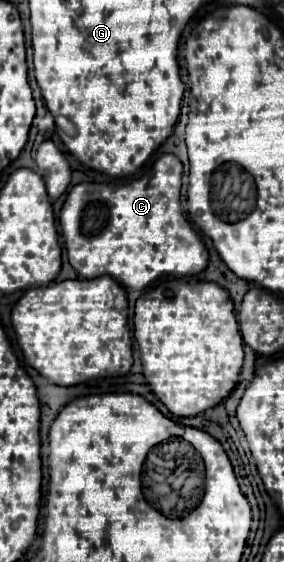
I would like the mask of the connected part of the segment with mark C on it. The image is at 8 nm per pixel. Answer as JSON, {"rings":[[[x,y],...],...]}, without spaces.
{"rings":[[[167,153],[167,155],[161,155],[161,157],[157,159],[157,163],[155,163],[153,169],[155,169],[153,175],[145,175],[145,177],[141,177],[141,179],[135,179],[135,181],[121,186],[112,186],[105,183],[79,183],[79,185],[75,185],[75,187],[69,191],[69,195],[67,195],[67,199],[65,199],[63,207],[61,207],[59,223],[61,223],[61,231],[63,231],[63,239],[65,239],[69,263],[71,263],[71,267],[73,267],[81,277],[85,277],[85,279],[95,279],[95,277],[101,277],[101,275],[109,275],[109,277],[113,277],[115,281],[119,281],[123,287],[129,287],[129,289],[145,289],[149,283],[153,283],[153,281],[155,281],[157,277],[161,277],[161,275],[185,277],[185,275],[197,275],[197,273],[201,273],[201,271],[205,269],[205,265],[207,265],[207,255],[205,255],[205,263],[203,263],[203,251],[205,251],[203,241],[201,241],[199,235],[191,229],[187,217],[185,217],[183,211],[181,211],[183,165],[181,165],[179,157],[169,155],[169,153]]]}

